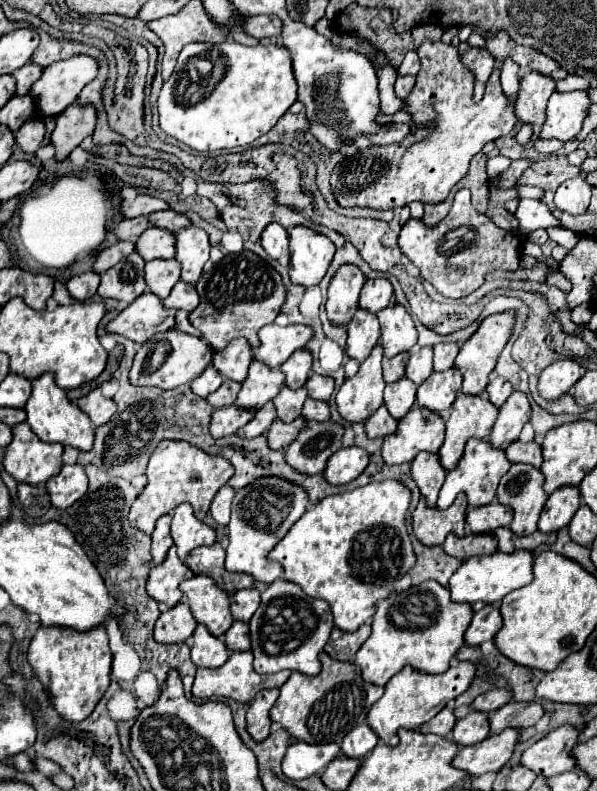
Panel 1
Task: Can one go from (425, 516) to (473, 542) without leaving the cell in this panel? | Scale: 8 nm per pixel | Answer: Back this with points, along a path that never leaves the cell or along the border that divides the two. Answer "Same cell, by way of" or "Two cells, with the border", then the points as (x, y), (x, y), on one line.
Two cells, with the border (442, 546), (450, 533), (463, 537), (467, 535), (468, 531)

